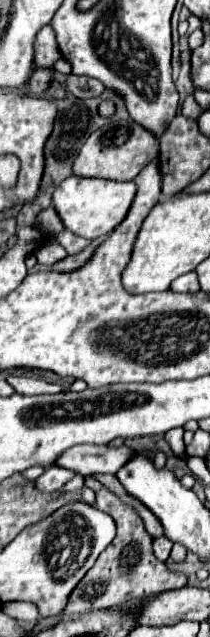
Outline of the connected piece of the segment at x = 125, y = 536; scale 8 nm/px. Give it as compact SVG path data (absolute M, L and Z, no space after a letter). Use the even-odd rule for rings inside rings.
M106 487L96 491L96 497L98 497L98 509L102 509L104 513L108 513L114 519L116 537L108 545L108 549L100 553L98 563L84 575L84 579L72 591L64 613L66 615L82 615L82 613L98 611L98 609L108 609L114 605L140 603L158 593L184 587L186 575L178 573L178 571L170 571L166 567L166 563L162 563L154 557L152 537L146 533L142 517L136 513L136 509L132 505L122 503L120 497L114 495Z

